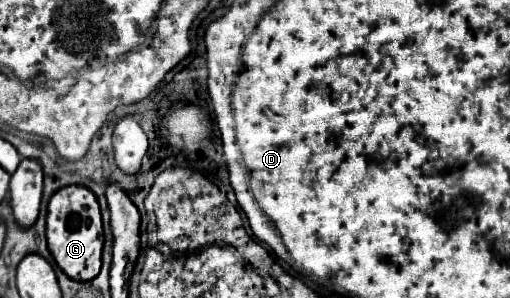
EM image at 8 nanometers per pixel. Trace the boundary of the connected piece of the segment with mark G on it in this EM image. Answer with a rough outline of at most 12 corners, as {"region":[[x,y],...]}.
{"region":[[87,186],[57,190],[47,244],[73,280],[101,270],[103,226]]}

